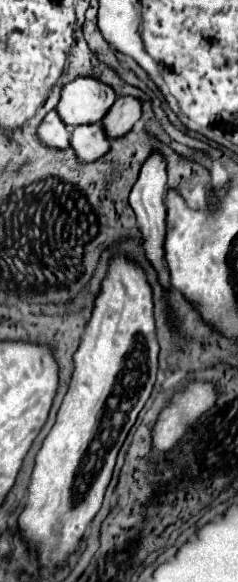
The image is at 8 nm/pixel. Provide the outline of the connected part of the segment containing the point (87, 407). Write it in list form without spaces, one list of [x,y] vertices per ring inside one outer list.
[[[122,256],[110,262],[108,276],[104,278],[102,290],[94,302],[92,318],[86,326],[80,348],[74,354],[74,366],[76,368],[72,374],[72,382],[58,410],[56,424],[52,426],[36,456],[36,466],[28,486],[28,502],[18,518],[22,534],[30,542],[40,546],[42,556],[46,560],[50,558],[50,564],[54,566],[62,566],[68,560],[70,552],[78,548],[88,522],[100,510],[104,492],[112,478],[116,456],[130,428],[134,426],[140,410],[150,398],[152,386],[156,382],[158,342],[152,316],[152,290],[146,282],[144,272]]]

